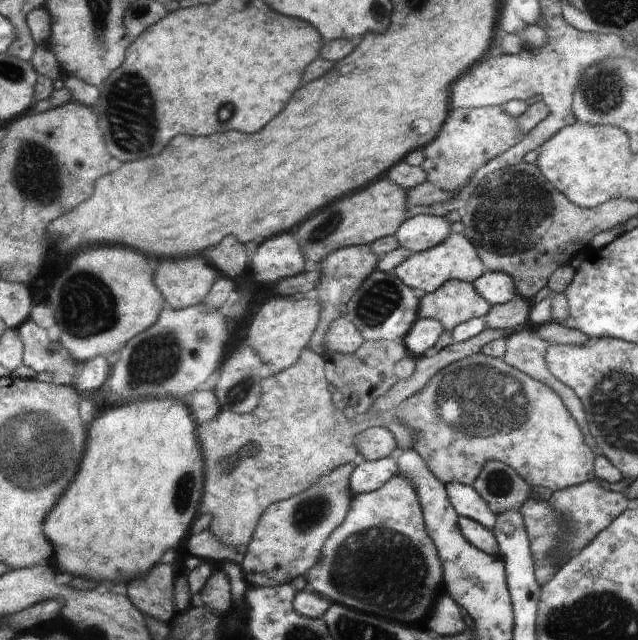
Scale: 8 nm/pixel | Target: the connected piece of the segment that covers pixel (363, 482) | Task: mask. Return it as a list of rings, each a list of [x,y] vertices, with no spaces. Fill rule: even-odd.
[[[395,455],[374,461],[361,458],[350,477],[350,491],[353,494],[375,492],[397,473],[398,463],[395,461]]]

